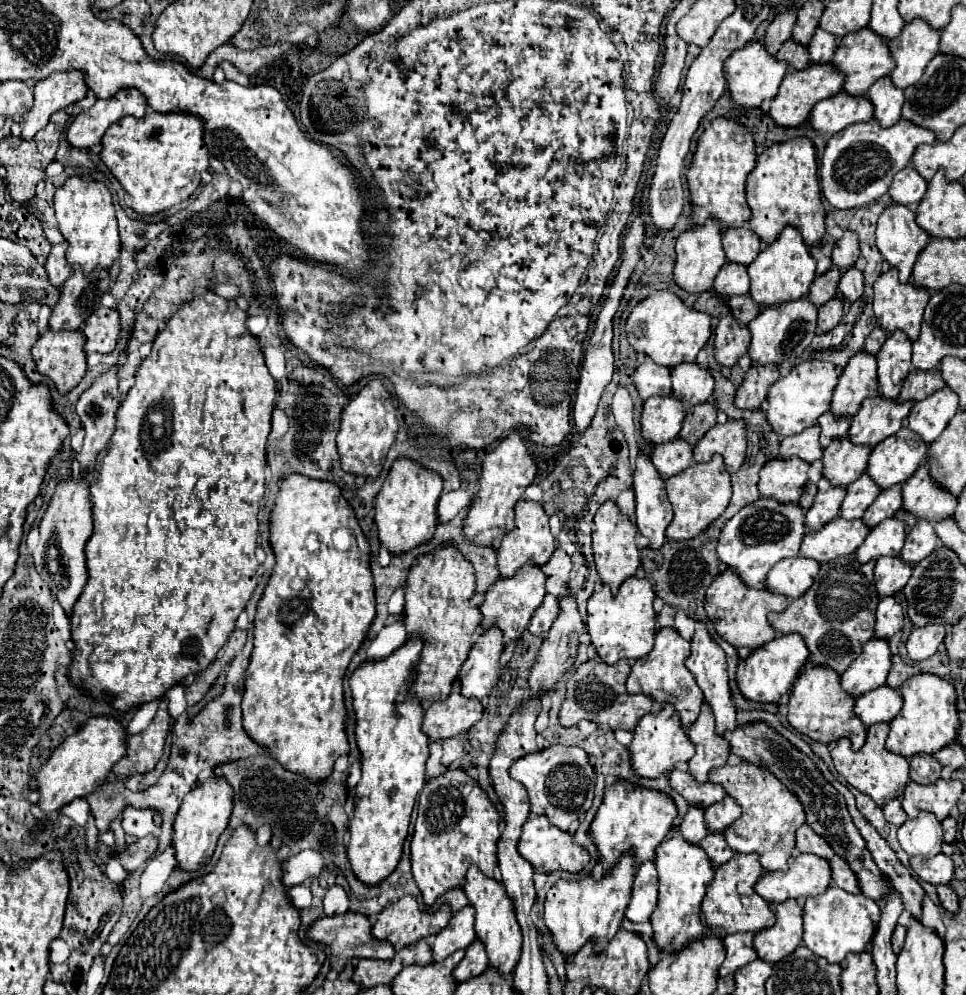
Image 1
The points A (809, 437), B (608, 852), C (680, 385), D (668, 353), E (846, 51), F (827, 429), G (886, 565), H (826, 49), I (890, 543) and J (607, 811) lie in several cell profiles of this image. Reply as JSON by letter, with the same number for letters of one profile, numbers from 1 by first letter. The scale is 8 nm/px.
{"A":1,"B":2,"C":3,"D":4,"E":5,"F":6,"G":7,"H":8,"I":9,"J":2}

